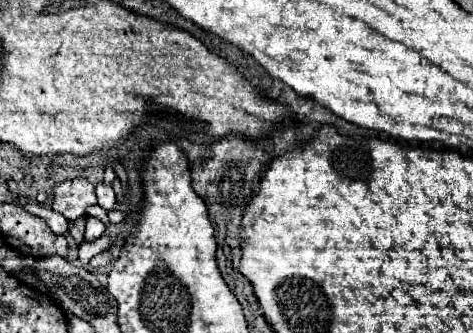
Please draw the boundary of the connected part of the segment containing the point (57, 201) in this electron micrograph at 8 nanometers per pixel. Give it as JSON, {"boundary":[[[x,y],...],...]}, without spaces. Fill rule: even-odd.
{"boundary":[[[73,179],[55,185],[53,211],[61,213],[69,221],[85,215],[85,209],[95,203],[95,187],[87,179]]]}

